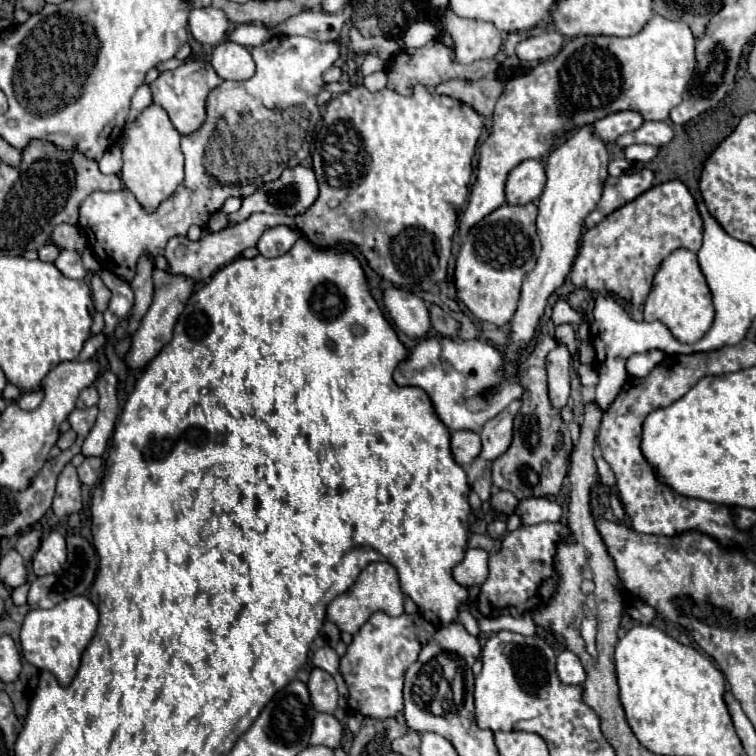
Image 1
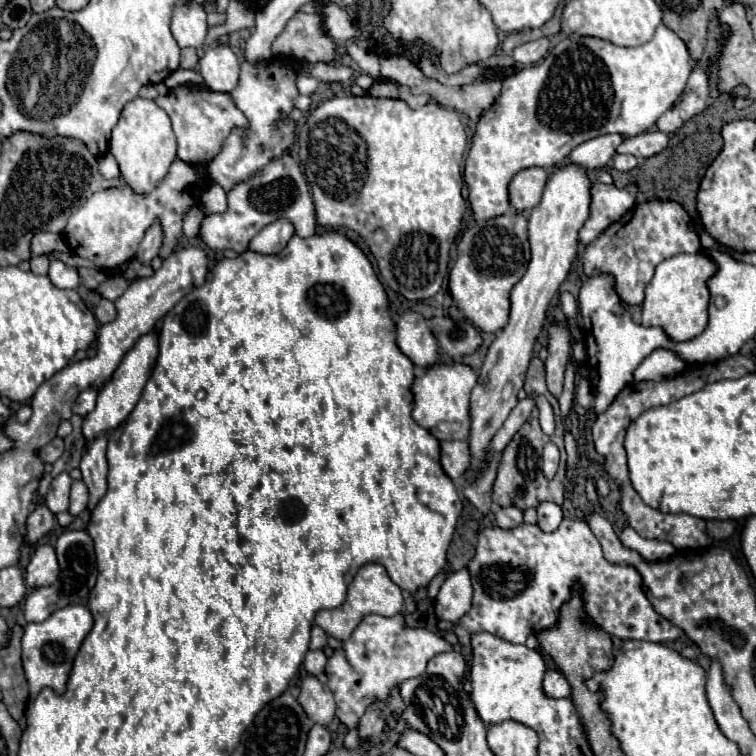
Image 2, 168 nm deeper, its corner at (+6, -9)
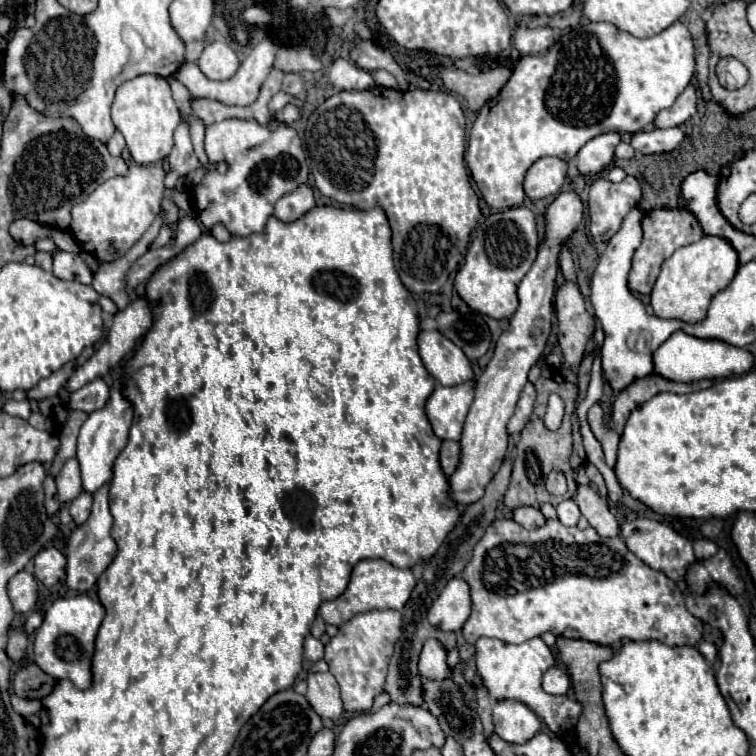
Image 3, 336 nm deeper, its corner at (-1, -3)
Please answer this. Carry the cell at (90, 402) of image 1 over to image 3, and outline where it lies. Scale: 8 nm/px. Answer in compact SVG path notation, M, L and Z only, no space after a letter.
M99 378L99 380L93 380L93 382L85 384L77 392L73 392L71 398L69 398L69 408L71 410L93 412L93 410L103 408L107 398L109 398L109 386Z

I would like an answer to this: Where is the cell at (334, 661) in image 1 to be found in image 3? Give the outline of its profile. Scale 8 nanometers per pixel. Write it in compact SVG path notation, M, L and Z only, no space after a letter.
M307 636L303 646L305 646L305 658L307 658L307 660L311 660L311 662L319 662L319 660L323 658L323 650L325 650L325 646L321 644L321 640L317 640L317 638L313 638L313 636Z

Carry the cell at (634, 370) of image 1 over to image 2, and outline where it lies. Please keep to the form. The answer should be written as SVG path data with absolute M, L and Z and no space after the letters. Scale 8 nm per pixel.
M658 348L654 350L634 372L634 380L664 380L684 372L686 360L682 360L676 352Z

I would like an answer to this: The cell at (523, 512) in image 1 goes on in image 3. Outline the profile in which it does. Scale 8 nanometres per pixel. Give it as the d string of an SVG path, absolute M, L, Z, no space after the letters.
M563 500L555 506L555 510L557 510L557 516L559 516L559 522L565 524L565 526L575 526L579 516L581 516L575 500Z

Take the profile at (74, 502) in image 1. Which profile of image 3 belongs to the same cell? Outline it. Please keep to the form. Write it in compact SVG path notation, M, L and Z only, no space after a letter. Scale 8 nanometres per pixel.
M71 458L65 462L65 466L55 478L55 484L57 484L57 494L61 504L67 504L79 496L83 486L81 486L81 472L79 472L77 458Z

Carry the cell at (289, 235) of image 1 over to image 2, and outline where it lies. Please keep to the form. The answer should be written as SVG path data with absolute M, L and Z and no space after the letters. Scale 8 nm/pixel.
M278 218L274 222L270 222L268 226L264 226L262 232L250 242L248 248L256 250L256 252L264 252L264 254L280 252L280 248L284 248L284 244L288 244L288 238L292 238L292 234L294 234L292 222L286 218Z

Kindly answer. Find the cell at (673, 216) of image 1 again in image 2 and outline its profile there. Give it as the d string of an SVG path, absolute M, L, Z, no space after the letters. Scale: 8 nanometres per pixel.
M650 200L638 204L626 212L618 222L614 222L594 244L586 246L584 252L584 272L594 276L598 270L612 272L616 278L616 292L626 304L642 304L644 288L654 276L654 268L680 254L680 252L700 252L700 238L695 222L686 210L676 202Z

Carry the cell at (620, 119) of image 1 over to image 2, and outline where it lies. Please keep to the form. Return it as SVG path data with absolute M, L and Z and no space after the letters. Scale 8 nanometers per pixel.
M604 134L598 138L592 138L572 150L568 156L568 162L584 168L584 170L596 170L604 168L610 158L616 154L616 148L620 146L624 138L620 134Z

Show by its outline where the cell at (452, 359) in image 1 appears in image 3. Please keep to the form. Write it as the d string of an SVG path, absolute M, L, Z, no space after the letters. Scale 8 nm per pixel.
M467 380L457 386L435 386L425 404L425 412L433 426L433 432L441 440L459 440L467 410L473 402L473 394L475 380Z

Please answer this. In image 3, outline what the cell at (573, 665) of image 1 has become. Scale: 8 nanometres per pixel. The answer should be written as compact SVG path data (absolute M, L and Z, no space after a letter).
M553 666L543 674L543 690L547 694L567 694L569 688L571 688L569 676L561 668Z

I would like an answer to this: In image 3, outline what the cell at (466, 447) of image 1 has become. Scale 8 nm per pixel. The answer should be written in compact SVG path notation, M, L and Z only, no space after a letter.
M443 442L441 446L441 468L445 476L451 476L459 466L459 442Z

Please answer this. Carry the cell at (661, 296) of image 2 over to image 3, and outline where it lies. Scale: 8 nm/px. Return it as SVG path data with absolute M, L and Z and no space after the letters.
M703 236L699 242L675 250L661 266L661 274L651 292L651 308L659 318L677 318L687 324L701 322L707 316L711 298L723 290L739 268L735 248L717 236Z

